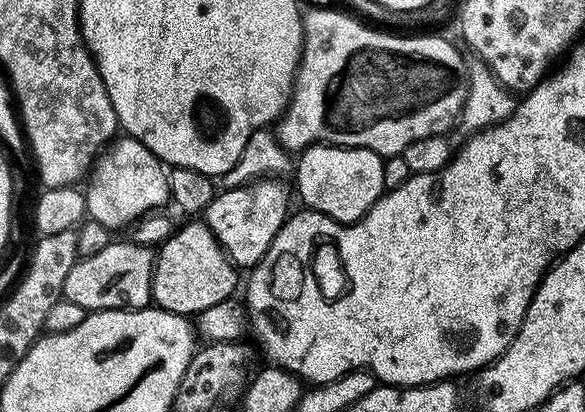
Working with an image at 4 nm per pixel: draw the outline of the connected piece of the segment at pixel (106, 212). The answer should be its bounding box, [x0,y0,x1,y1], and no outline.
[86,138,170,230]

